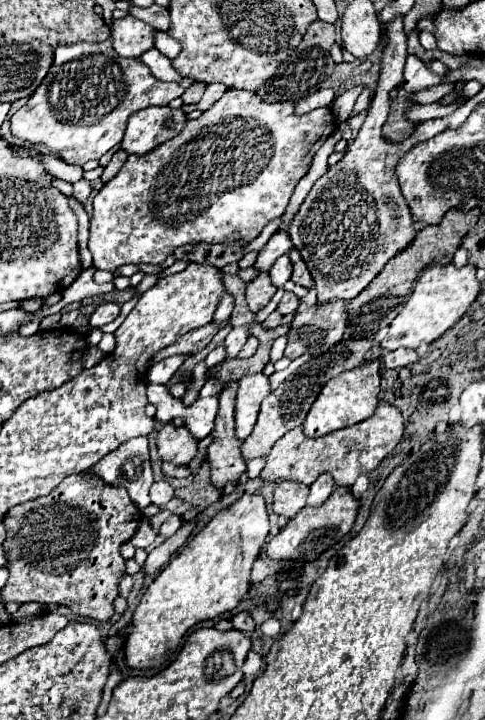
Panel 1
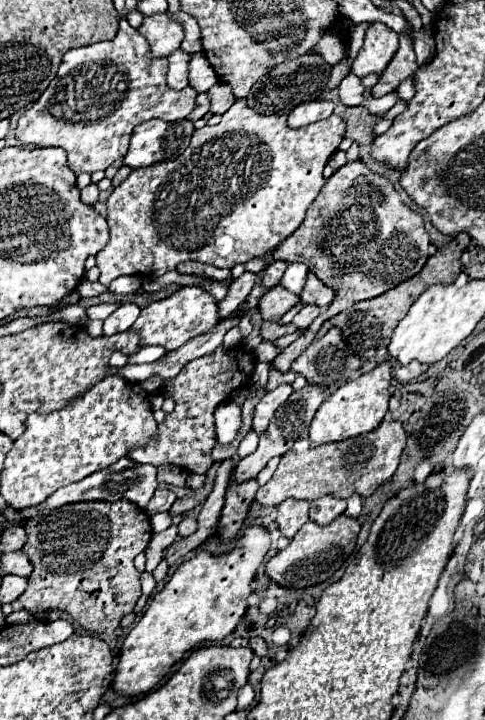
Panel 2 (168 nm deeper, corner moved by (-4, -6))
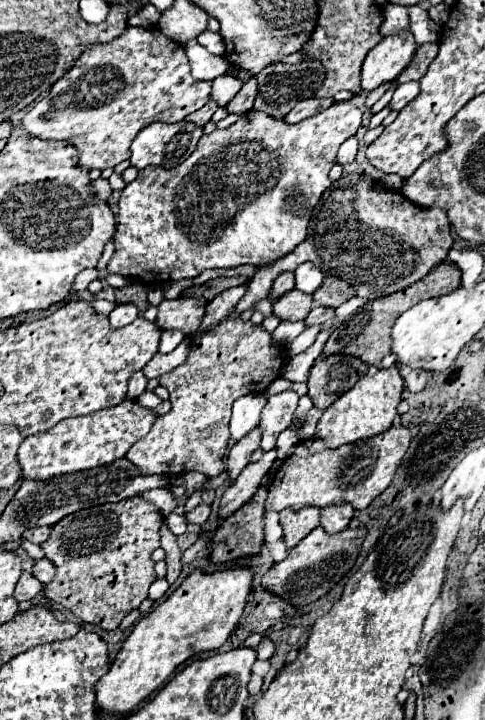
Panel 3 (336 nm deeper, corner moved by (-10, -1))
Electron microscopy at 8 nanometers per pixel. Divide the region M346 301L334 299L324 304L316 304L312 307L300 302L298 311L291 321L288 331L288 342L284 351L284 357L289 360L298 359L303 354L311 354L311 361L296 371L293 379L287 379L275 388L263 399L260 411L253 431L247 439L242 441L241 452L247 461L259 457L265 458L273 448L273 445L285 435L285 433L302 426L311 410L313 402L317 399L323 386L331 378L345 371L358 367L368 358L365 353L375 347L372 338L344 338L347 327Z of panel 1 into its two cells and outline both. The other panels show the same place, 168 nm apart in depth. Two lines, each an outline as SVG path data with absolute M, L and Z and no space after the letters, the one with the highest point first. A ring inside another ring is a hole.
M334 299L324 304L316 304L312 307L300 302L298 311L291 321L290 331L288 331L288 342L284 351L284 357L289 360L298 359L303 354L325 354L341 342L344 338L347 327L346 301Z
M343 338L328 353L312 356L311 361L307 361L305 365L296 371L293 379L287 379L279 387L269 392L269 395L261 402L253 431L247 439L242 441L241 452L243 458L247 461L257 457L265 458L270 453L273 445L285 433L302 426L305 418L307 418L307 413L311 410L311 406L313 406L313 402L317 399L323 386L336 375L354 369L360 363L366 361L368 355L365 356L365 353L371 349L371 345L375 347L375 342L372 338L361 340L357 340L357 338Z

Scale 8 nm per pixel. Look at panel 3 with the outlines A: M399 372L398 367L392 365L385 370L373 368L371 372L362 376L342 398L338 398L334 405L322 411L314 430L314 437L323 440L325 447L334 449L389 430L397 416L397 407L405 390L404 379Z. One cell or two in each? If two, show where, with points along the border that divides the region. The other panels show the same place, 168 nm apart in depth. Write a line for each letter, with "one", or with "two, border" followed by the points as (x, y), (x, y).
A: one

